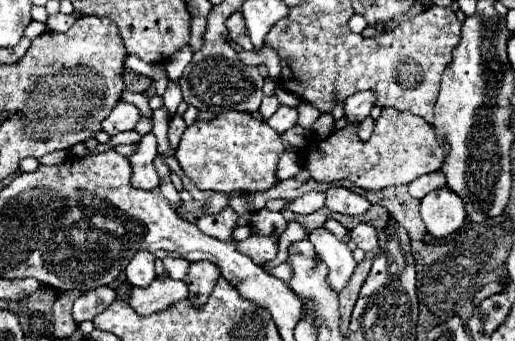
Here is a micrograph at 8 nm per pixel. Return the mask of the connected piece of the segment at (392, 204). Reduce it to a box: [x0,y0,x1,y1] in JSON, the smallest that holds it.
[354,185,426,239]

